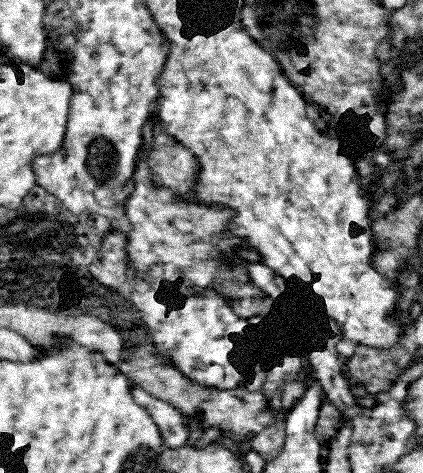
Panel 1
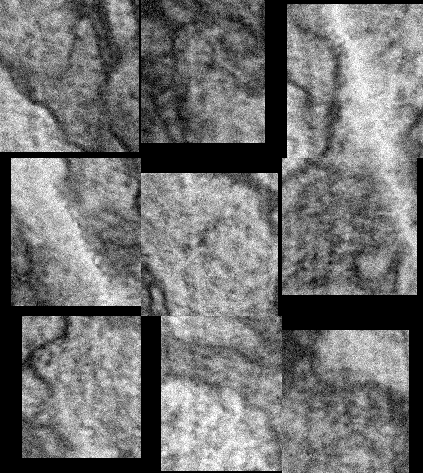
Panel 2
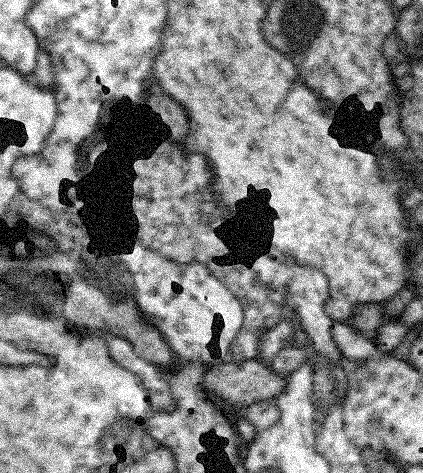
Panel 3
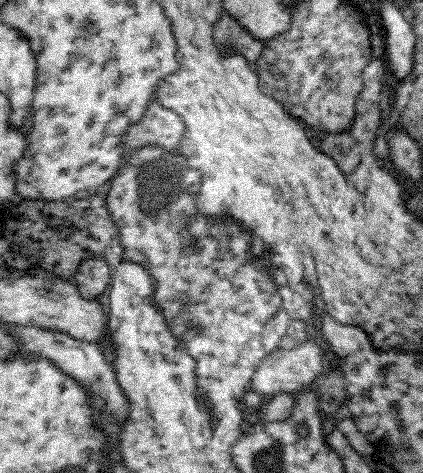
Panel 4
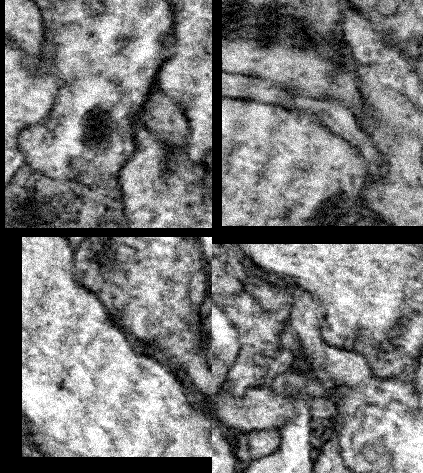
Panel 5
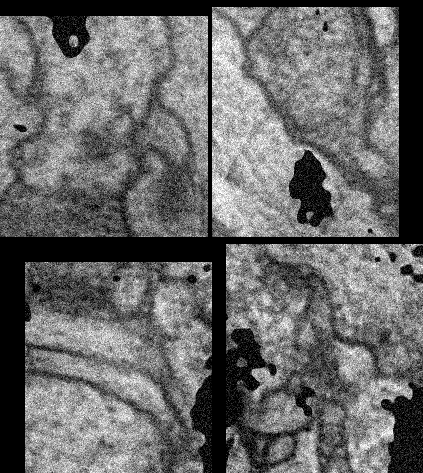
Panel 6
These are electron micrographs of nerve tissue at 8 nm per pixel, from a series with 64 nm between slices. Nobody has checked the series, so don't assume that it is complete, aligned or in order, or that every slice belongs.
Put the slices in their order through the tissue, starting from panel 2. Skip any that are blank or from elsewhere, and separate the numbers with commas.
2, 4, 6, 5, 3, 1

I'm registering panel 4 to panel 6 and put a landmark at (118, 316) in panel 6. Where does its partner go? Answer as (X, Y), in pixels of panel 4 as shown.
(85, 295)

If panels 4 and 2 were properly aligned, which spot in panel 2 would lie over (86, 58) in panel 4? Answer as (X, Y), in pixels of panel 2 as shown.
(371, 36)

